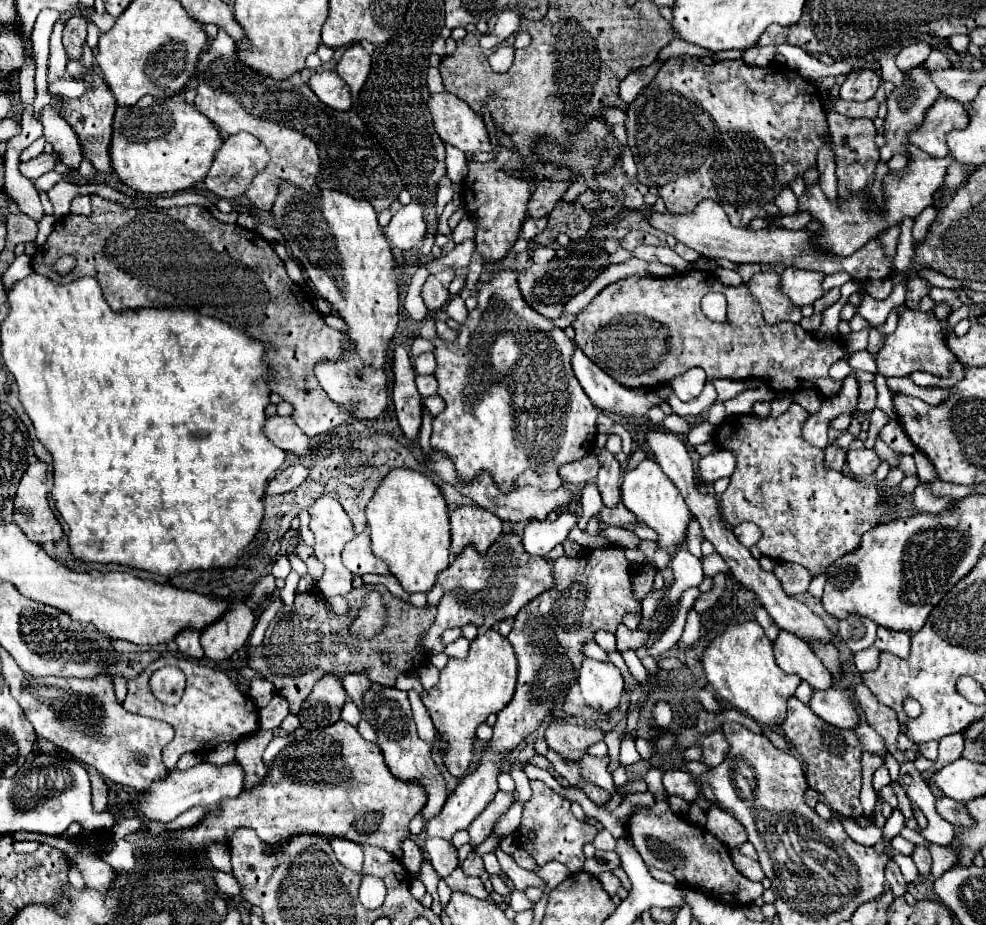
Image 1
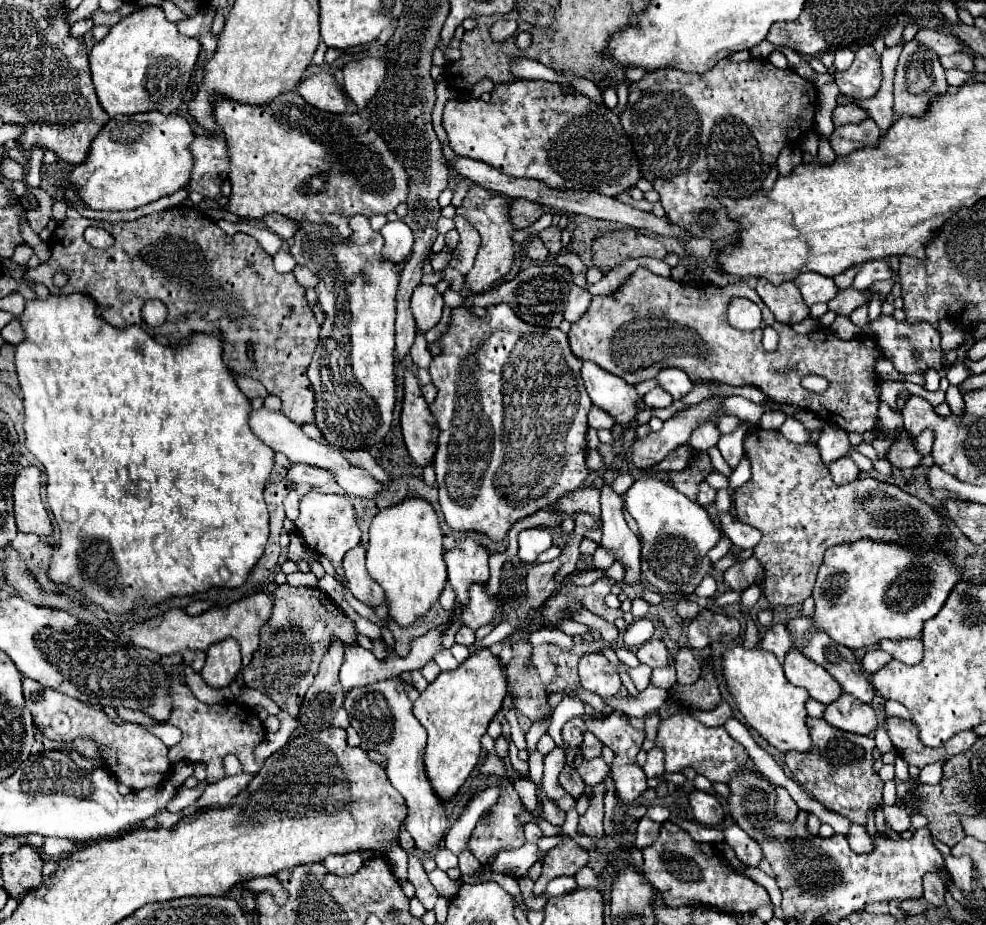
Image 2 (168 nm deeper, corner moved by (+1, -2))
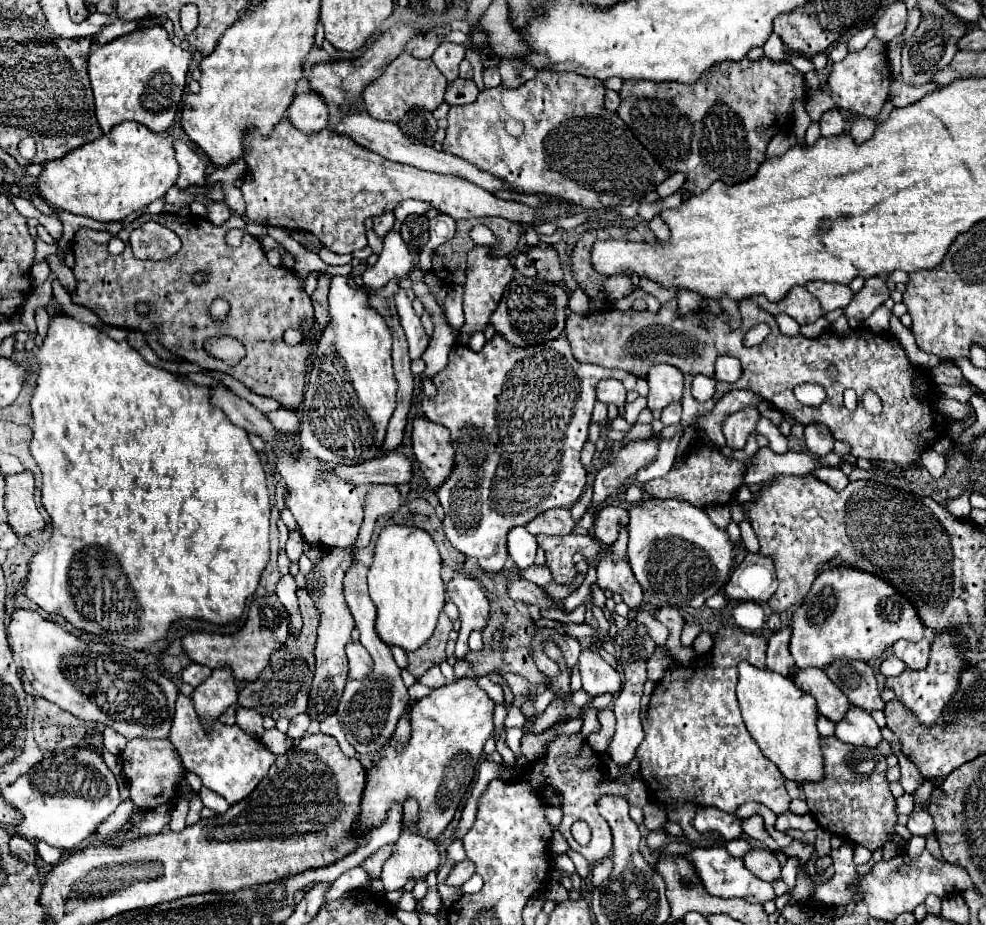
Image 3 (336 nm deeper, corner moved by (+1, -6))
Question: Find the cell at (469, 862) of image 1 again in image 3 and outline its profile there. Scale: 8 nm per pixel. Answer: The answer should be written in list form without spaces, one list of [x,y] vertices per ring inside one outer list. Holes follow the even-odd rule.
[[[463,860],[463,862],[457,862],[449,874],[449,878],[445,880],[449,886],[461,886],[465,884],[471,876],[475,874],[475,866],[471,860]]]

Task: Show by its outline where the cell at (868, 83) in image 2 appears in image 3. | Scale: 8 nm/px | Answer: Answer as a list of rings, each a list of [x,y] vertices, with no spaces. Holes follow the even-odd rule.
[[[873,38],[863,50],[849,52],[841,62],[831,64],[827,74],[827,86],[837,108],[849,114],[867,116],[871,120],[877,118],[883,104],[889,100],[889,86],[891,86],[891,70],[885,56],[885,44]]]

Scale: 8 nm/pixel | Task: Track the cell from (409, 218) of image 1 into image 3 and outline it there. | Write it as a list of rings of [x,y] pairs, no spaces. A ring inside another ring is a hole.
[[[389,232],[383,242],[383,252],[373,268],[363,272],[363,284],[371,290],[383,288],[391,280],[399,280],[407,276],[413,268],[413,254],[407,250],[401,234]]]

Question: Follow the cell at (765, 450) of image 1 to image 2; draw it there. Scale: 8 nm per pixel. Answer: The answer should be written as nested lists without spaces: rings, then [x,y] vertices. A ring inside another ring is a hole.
[[[759,426],[751,428],[745,442],[745,458],[751,462],[751,478],[741,488],[733,492],[733,510],[735,518],[743,524],[749,524],[761,530],[763,538],[753,548],[753,556],[765,568],[763,594],[773,606],[793,606],[801,604],[811,596],[813,582],[817,576],[817,566],[829,546],[841,542],[855,542],[861,538],[875,538],[899,544],[937,544],[943,532],[943,524],[935,510],[921,502],[919,498],[903,492],[901,488],[875,480],[875,478],[857,478],[851,484],[835,484],[827,466],[817,454],[817,446],[799,446],[789,442],[779,430],[763,430]]]

